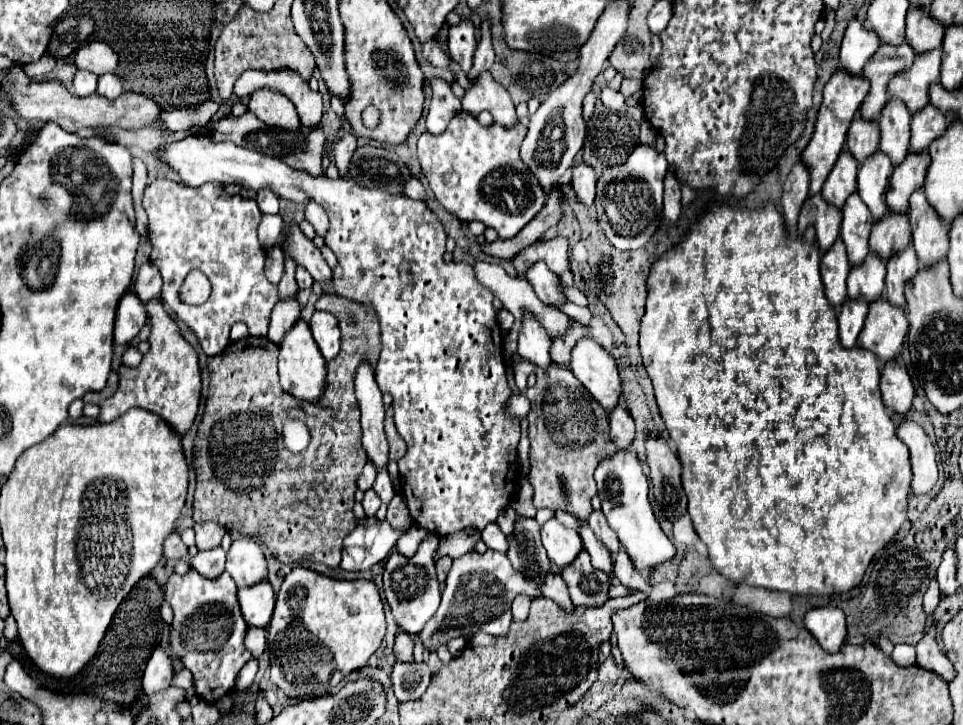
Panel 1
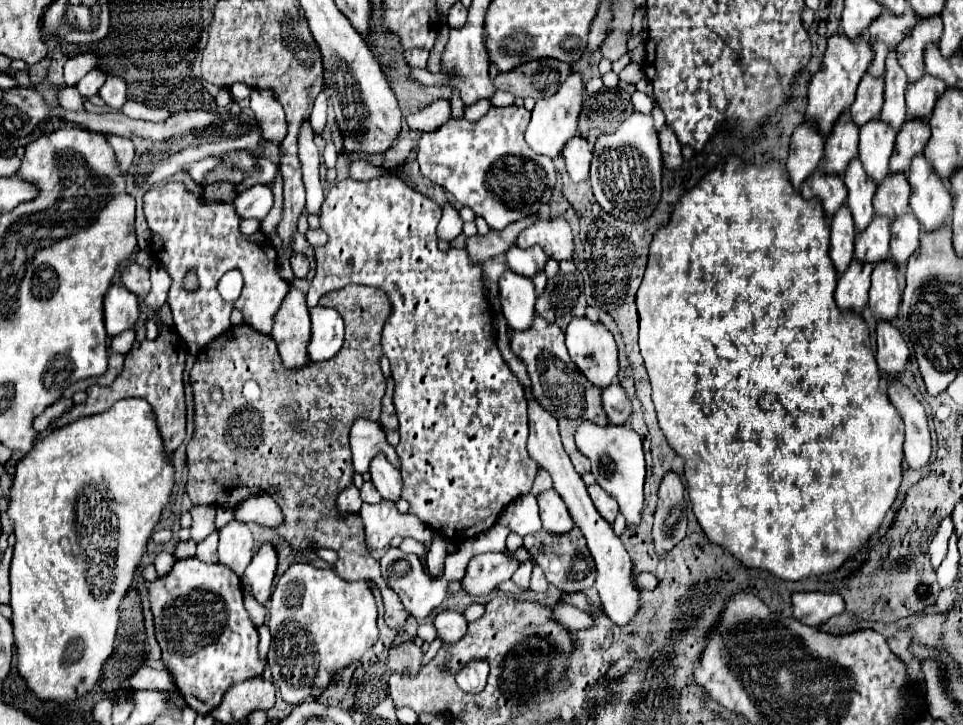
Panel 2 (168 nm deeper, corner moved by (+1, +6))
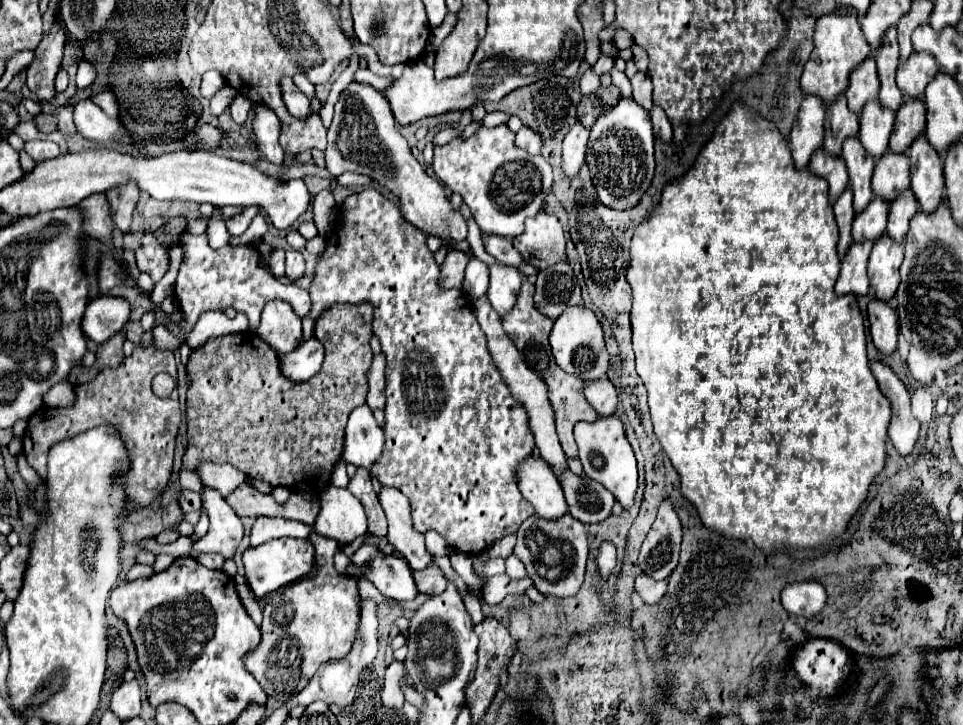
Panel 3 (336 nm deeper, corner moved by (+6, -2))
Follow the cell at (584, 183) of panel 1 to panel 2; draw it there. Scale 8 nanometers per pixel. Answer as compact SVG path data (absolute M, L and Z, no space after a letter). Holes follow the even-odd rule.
M575 135L563 149L563 157L567 161L567 173L571 177L571 181L581 183L585 179L589 179L589 165L591 165L591 145L581 137Z

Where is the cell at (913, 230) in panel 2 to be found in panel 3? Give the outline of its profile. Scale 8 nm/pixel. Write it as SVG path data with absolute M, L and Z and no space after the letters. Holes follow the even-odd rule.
M904 191L904 195L900 195L900 199L896 199L896 203L890 203L890 213L888 213L888 235L902 243L908 227L910 227L910 219L918 213L918 203L916 197L912 195L912 191Z

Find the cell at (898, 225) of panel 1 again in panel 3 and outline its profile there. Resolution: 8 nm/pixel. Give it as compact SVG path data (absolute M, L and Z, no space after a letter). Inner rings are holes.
M884 155L880 163L876 163L872 175L872 191L884 199L894 199L900 191L908 189L910 183L910 167L906 155Z

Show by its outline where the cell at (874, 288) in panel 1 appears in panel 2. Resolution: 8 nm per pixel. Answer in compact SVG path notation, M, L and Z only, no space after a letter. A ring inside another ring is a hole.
M875 217L873 223L855 237L855 259L859 263L877 265L889 257L889 221Z

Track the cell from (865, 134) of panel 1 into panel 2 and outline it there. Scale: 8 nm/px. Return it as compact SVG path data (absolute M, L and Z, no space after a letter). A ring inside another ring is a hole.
M865 75L857 87L855 103L849 109L853 123L857 127L863 127L865 123L881 115L881 107L883 107L883 79L873 79L871 75Z

